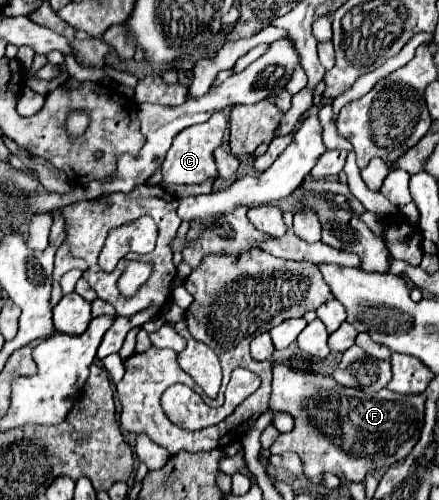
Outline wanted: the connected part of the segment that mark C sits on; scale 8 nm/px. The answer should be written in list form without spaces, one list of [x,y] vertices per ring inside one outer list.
[[[222,111],[214,113],[208,121],[185,128],[174,138],[166,160],[162,162],[162,184],[202,184],[210,176],[218,176],[212,152],[222,144],[228,120]]]

